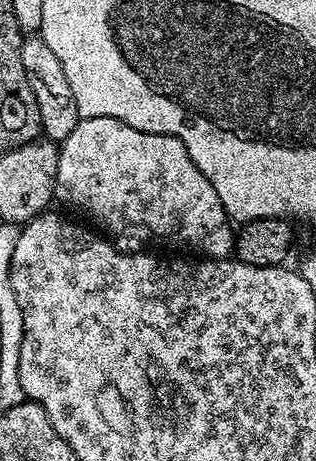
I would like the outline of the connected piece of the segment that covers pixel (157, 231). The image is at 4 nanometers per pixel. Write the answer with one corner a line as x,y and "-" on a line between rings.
90,117
89,119
81,119
78,126
74,129
74,133
70,133
70,137
66,137
64,142
59,144
59,148
60,156
58,157
55,198
59,202
61,199
64,203
73,203
74,206
81,207
84,211
89,211
92,214
93,221
97,223
95,226
114,240
116,250
136,253
141,249
160,249
156,247
189,247
192,250
189,252
193,256
206,259
226,259
233,254
233,220
229,219
222,201
218,201
218,193
214,193
214,185
210,185
210,181
206,181
202,169
198,169
198,165
194,165
194,161
190,161
190,153
186,153
186,145
182,145
182,141
178,141
174,136
142,133
114,117

